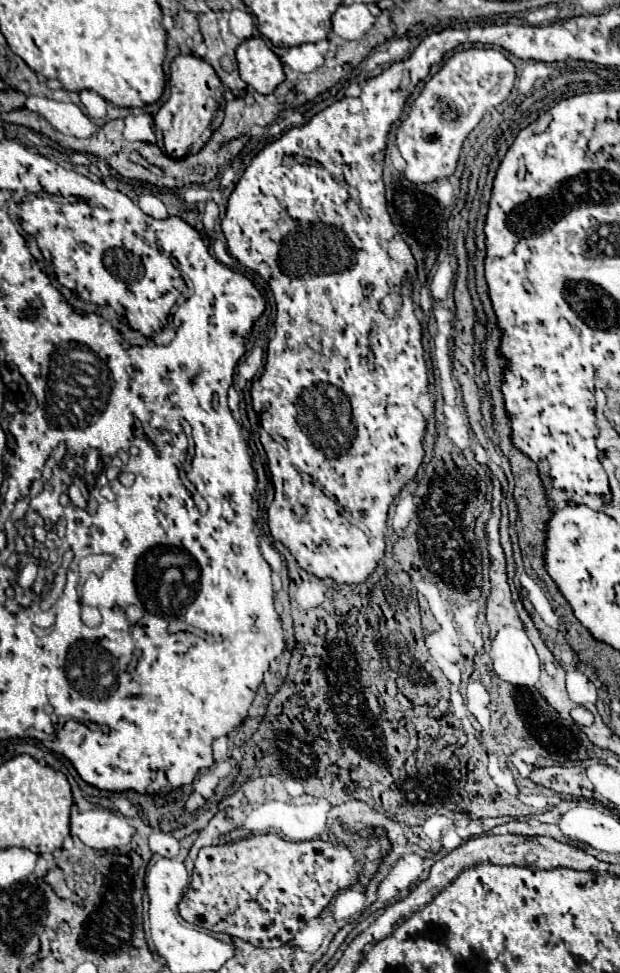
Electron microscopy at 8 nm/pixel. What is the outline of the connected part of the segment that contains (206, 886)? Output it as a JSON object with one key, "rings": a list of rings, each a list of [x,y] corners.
{"rings":[[[276,834],[250,836],[236,844],[210,846],[198,852],[192,882],[178,904],[178,912],[186,922],[208,928],[210,932],[230,934],[262,948],[280,948],[290,942],[304,924],[318,918],[338,890],[352,886],[356,872],[358,862],[354,854],[342,844],[324,840],[290,842]]]}

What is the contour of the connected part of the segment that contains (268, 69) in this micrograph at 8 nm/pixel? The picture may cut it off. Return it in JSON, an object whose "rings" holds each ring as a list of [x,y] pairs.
{"rings":[[[262,38],[244,40],[236,48],[236,62],[240,78],[260,94],[272,94],[272,90],[284,82],[282,62]]]}

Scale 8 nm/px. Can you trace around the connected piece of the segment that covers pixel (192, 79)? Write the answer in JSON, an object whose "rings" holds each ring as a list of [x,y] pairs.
{"rings":[[[176,56],[170,64],[170,98],[162,104],[162,108],[154,114],[154,128],[162,134],[158,144],[172,158],[184,158],[188,154],[196,154],[212,136],[212,132],[222,124],[224,112],[218,108],[214,100],[214,90],[222,88],[220,78],[204,62],[196,56]]]}

